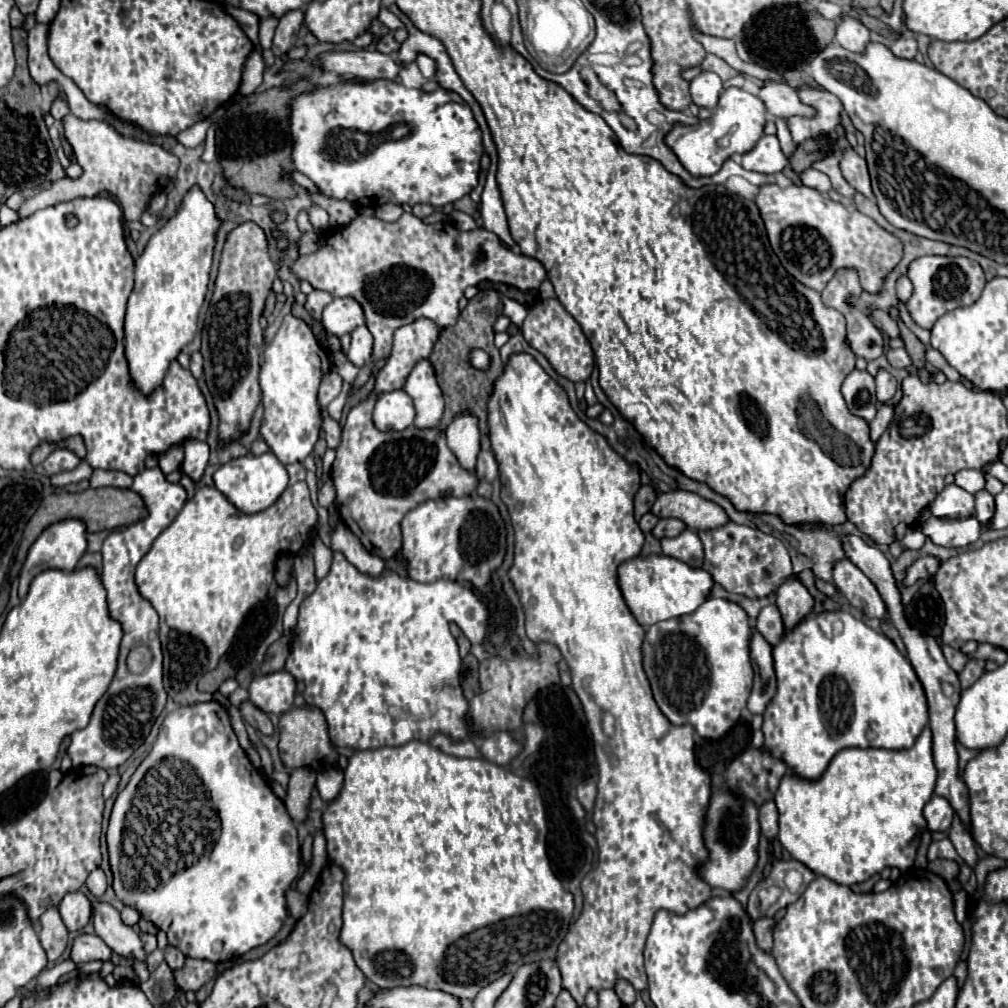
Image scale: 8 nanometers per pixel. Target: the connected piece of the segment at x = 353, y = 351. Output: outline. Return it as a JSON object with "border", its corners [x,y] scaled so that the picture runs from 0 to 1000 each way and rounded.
{"border":[[[356,323],[348,329],[350,333],[350,339],[348,339],[348,345],[344,349],[344,355],[354,363],[358,365],[362,359],[368,357],[368,351],[370,351],[370,333],[368,329],[364,327],[364,323]]]}

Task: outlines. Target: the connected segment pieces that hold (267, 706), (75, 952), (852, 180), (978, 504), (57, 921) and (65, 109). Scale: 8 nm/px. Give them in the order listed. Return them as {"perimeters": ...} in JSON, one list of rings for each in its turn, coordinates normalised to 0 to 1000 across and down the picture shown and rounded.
{"perimeters":[[[[287,667],[257,669],[247,679],[247,696],[263,708],[283,708],[291,700],[293,675]]],[[[80,927],[74,931],[72,940],[70,940],[70,952],[80,956],[80,954],[112,954],[114,958],[118,956],[118,948],[94,927]]],[[[840,149],[836,151],[836,159],[834,159],[834,169],[838,179],[856,194],[868,198],[866,188],[864,188],[864,177],[860,171],[860,161],[856,157],[850,155],[848,149]]],[[[973,486],[967,490],[967,512],[975,522],[981,522],[981,516],[985,514],[987,508],[987,494],[979,488]]],[[[51,901],[51,903],[47,903],[41,909],[39,935],[41,935],[49,954],[59,952],[61,946],[66,942],[66,938],[68,938],[68,925],[66,925],[57,901]]],[[[63,97],[55,99],[53,105],[51,105],[51,115],[53,115],[57,121],[61,121],[66,113],[68,113],[68,105],[66,105],[66,101],[64,101]]]]}

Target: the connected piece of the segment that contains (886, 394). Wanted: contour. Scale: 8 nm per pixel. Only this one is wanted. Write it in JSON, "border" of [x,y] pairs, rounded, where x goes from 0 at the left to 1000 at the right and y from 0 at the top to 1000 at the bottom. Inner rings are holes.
{"border":[[[872,367],[872,371],[868,373],[868,379],[870,379],[870,397],[874,401],[882,399],[886,393],[888,393],[888,387],[890,387],[890,377],[878,369],[878,367]]]}

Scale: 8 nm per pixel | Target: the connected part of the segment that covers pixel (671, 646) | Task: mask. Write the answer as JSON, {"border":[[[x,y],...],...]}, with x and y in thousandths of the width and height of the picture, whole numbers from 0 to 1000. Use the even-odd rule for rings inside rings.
{"border":[[[703,593],[688,609],[644,621],[638,637],[638,661],[656,706],[668,718],[686,718],[697,732],[719,730],[719,726],[733,716],[735,704],[741,700],[741,692],[747,683],[743,631],[747,631],[747,625],[741,607],[733,599],[719,593]],[[662,631],[672,631],[672,635],[662,639]]]}

